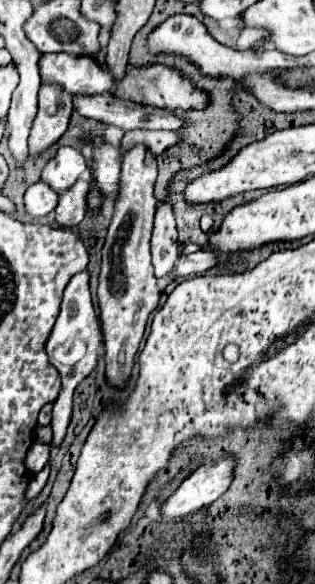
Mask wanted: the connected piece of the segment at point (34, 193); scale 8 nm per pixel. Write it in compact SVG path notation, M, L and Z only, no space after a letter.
M43 181L33 183L25 193L25 211L31 217L45 217L57 207L57 199L59 195L53 193L49 185L45 185Z

